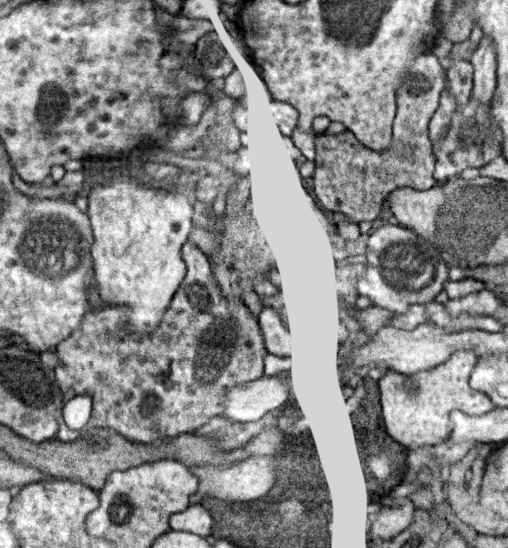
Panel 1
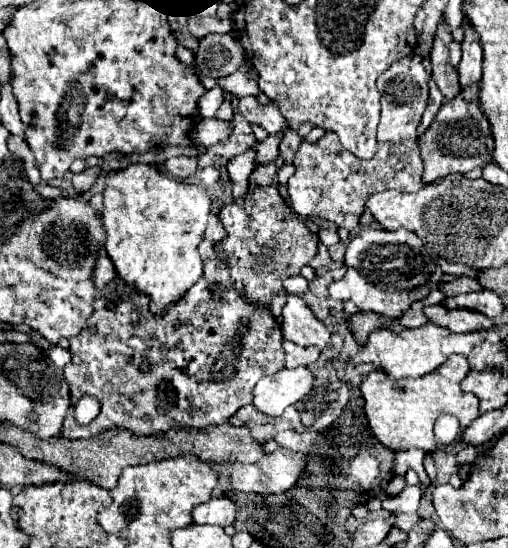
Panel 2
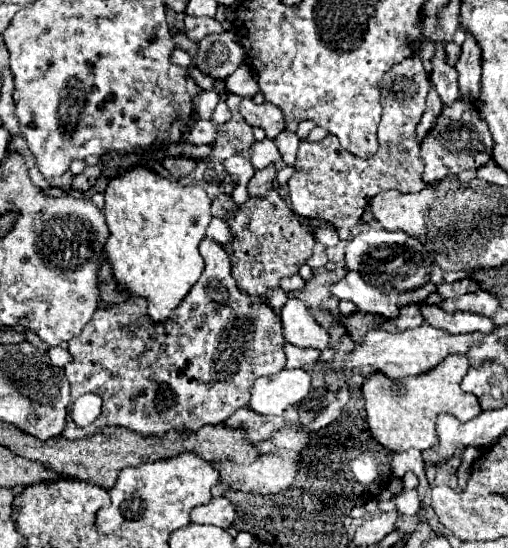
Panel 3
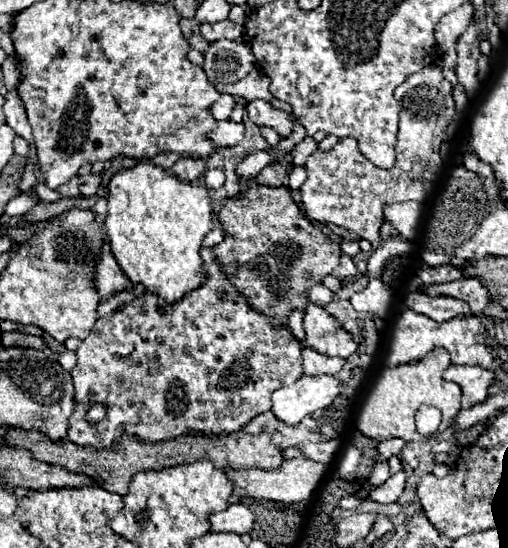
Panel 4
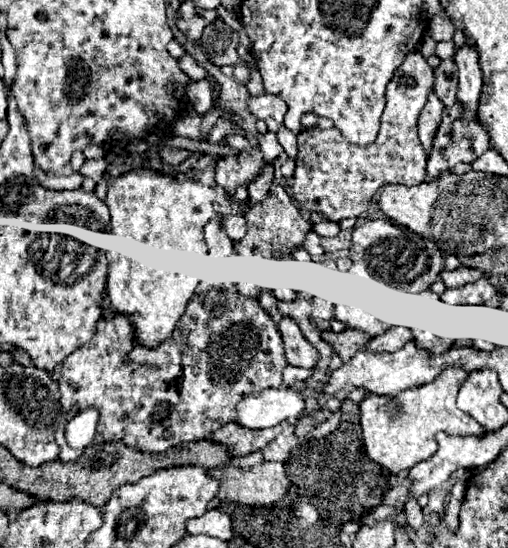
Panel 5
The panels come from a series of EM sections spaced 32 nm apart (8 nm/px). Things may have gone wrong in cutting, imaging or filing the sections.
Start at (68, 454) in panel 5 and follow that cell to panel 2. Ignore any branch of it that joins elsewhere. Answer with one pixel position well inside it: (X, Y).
(194, 368)

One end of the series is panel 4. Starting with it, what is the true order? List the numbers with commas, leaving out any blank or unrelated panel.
4, 2, 3, 1, 5

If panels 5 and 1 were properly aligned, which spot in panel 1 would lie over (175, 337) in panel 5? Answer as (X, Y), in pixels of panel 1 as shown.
(162, 331)

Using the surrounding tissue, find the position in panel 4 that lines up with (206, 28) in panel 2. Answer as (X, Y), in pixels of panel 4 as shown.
(216, 33)

